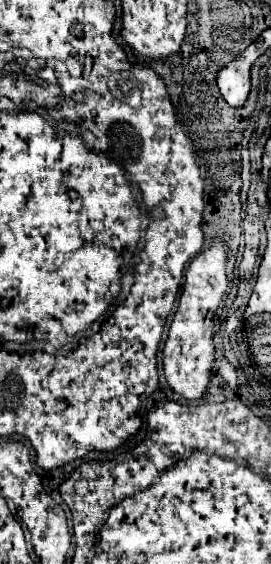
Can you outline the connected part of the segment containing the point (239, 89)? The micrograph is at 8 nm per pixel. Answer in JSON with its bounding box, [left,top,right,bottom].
[217,50,251,108]

